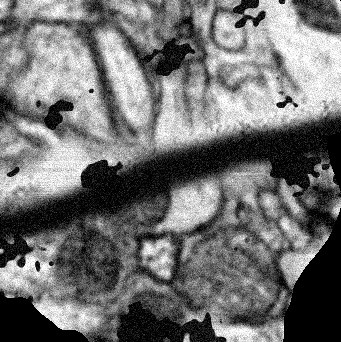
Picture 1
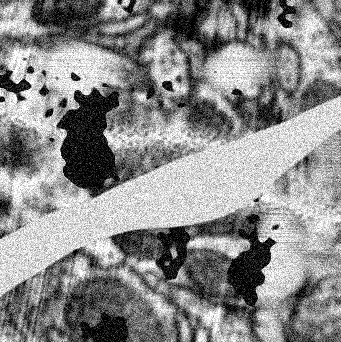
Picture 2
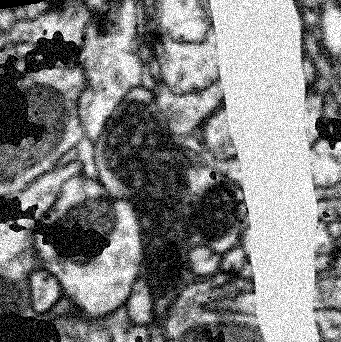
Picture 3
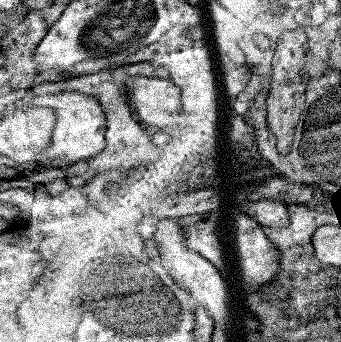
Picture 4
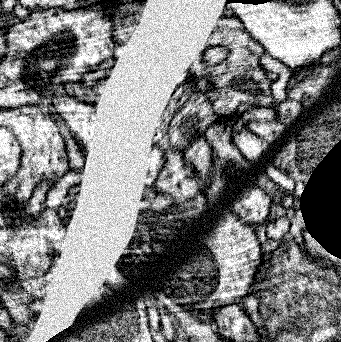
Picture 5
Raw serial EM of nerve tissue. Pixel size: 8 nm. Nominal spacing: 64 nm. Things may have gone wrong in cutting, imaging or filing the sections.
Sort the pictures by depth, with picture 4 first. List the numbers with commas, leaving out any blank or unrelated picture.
4, 3, 2, 5, 1

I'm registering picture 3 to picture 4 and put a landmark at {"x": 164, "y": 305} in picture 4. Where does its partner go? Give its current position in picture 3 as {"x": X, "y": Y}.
{"x": 9, "y": 169}

